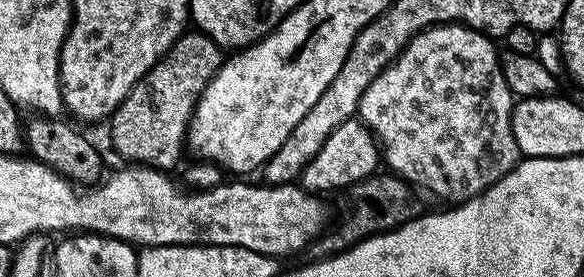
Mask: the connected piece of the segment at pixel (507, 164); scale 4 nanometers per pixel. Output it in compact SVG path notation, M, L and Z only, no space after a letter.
M437 24L433 28L427 28L413 37L408 46L405 47L405 51L397 55L385 67L379 74L379 78L375 78L375 82L371 82L371 86L367 86L367 90L361 96L361 101L357 107L359 118L369 127L369 131L377 139L388 171L400 176L406 184L414 189L422 188L423 191L430 192L435 199L446 200L444 203L449 206L462 204L464 200L475 198L483 190L487 190L495 182L502 180L517 165L518 160L522 159L521 151L517 149L515 142L515 134L511 130L511 114L513 113L515 97L513 91L507 86L507 78L503 78L499 48L493 44L496 43L485 33L477 32L465 24Z

